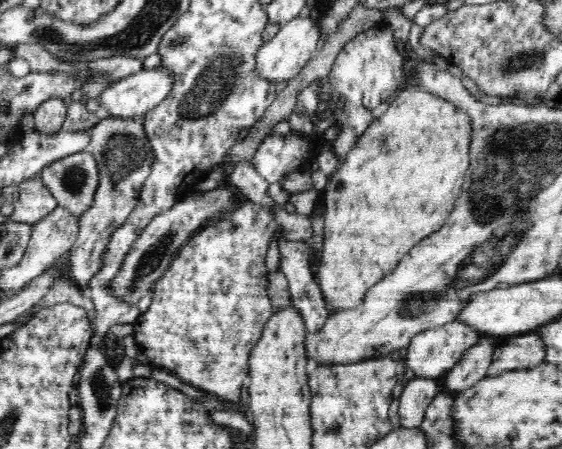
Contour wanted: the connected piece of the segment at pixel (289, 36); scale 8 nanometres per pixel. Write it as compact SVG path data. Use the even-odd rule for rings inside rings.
M311 16L296 17L281 24L277 34L269 41L261 44L255 59L255 70L258 76L268 82L289 81L294 78L302 67L314 56L320 47L321 34L317 22Z

